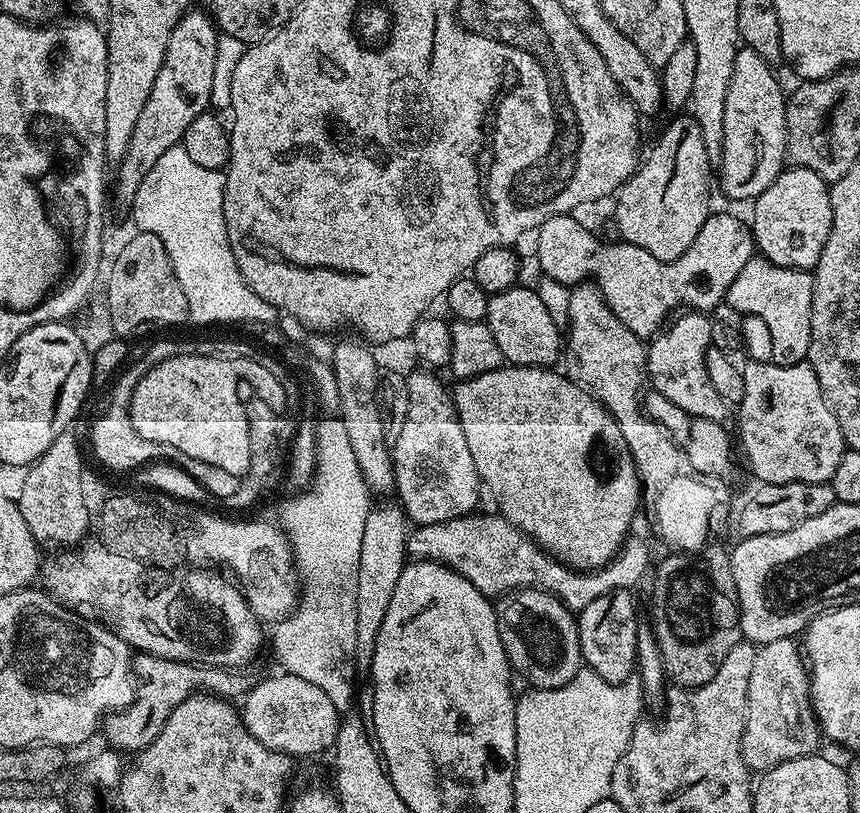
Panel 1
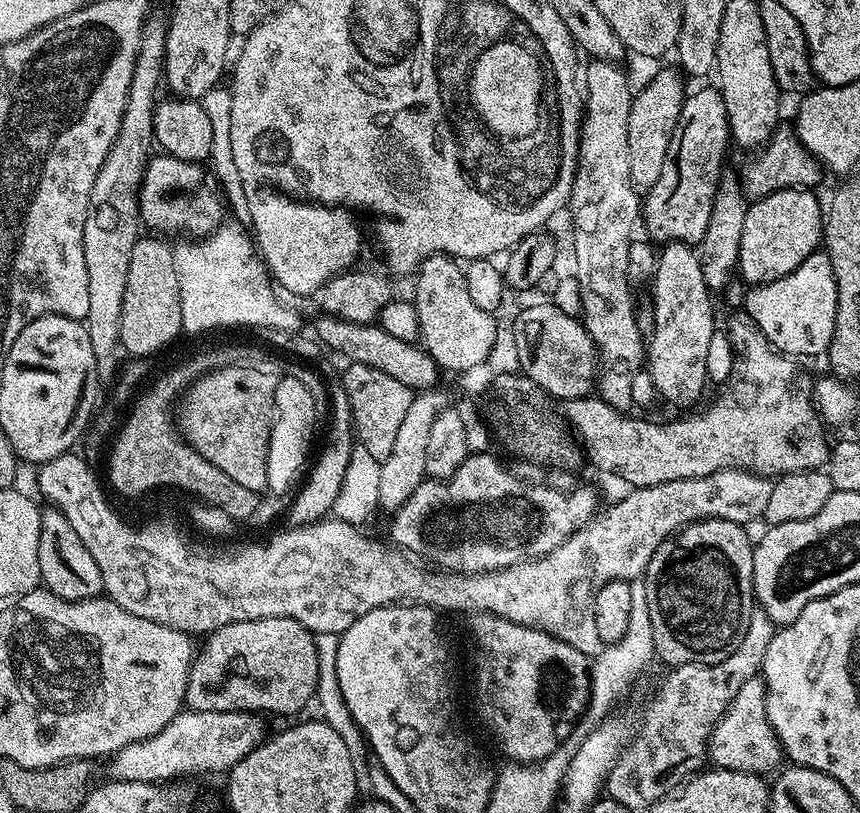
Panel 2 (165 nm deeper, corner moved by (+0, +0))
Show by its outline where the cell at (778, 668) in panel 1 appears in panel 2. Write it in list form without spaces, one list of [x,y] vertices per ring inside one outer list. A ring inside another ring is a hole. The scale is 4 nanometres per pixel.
[[[759,675],[751,676],[746,682],[742,682],[738,694],[734,694],[730,706],[714,726],[708,738],[707,759],[718,768],[757,774],[765,774],[764,772],[770,771],[782,760],[780,739],[774,734],[766,718],[764,681]]]

